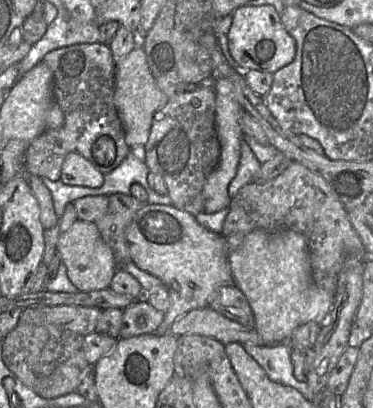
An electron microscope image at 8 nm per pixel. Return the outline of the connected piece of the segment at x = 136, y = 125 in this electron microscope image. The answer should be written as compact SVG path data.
M135 47L117 60L114 68L114 105L124 130L125 142L130 148L145 145L150 135L154 114L167 103L169 97L156 85L143 48Z

